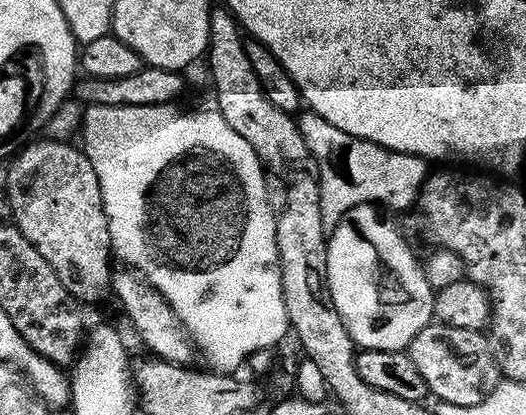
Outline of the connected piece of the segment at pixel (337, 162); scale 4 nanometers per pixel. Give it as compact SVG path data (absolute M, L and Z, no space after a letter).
M310 112L300 113L297 121L301 136L319 165L324 226L336 226L343 214L355 206L382 204L384 207L392 206L395 210L403 210L406 206L416 205L423 181L429 173L428 163L424 159L349 136L349 132L333 128L329 120Z

